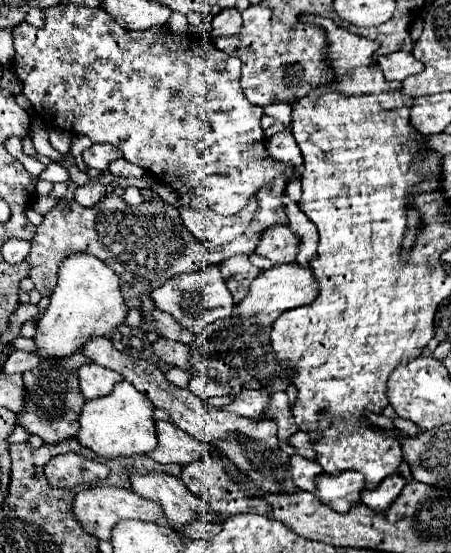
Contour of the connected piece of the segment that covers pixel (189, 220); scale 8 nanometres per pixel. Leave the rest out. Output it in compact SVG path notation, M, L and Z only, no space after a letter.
M250 198L248 204L238 214L226 218L210 210L206 212L206 210L188 210L188 208L180 210L180 218L184 226L198 240L208 240L212 244L226 244L246 230L256 210L258 210L258 198Z

